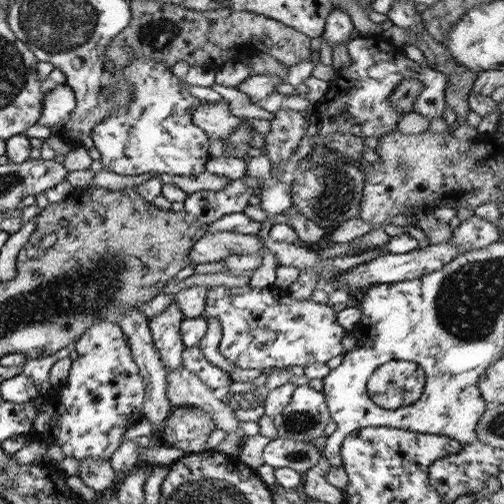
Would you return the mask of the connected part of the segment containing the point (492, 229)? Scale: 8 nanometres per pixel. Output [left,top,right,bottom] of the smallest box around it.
[451,214,497,251]

